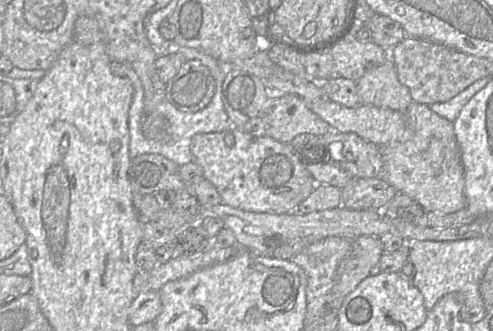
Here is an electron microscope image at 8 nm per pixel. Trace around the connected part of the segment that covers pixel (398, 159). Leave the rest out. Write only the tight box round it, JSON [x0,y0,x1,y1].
[381,101,466,214]

